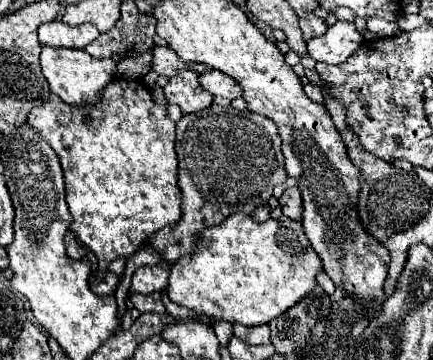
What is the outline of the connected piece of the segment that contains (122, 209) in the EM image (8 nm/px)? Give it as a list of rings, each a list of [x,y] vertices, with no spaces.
[[[116,77],[116,81],[104,89],[102,101],[88,109],[72,107],[60,101],[60,97],[50,95],[44,105],[32,109],[28,123],[56,151],[66,181],[66,203],[74,219],[70,231],[76,235],[80,245],[98,257],[100,263],[110,265],[118,257],[134,255],[134,251],[156,231],[180,221],[182,197],[178,187],[178,159],[174,151],[176,123],[168,119],[166,107],[152,101],[150,89],[144,87],[142,81]]]

